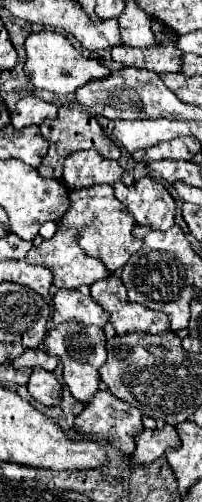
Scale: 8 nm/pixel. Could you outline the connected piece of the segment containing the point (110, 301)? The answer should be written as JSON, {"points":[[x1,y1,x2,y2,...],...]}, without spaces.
{"points":[[110,275,102,281,90,285,90,295,96,303,100,303,110,313,110,323,114,325,118,335,130,331,144,333,162,333,170,331,168,319,160,311,152,311,138,303,130,303,126,297,126,287,122,285,118,275]]}

